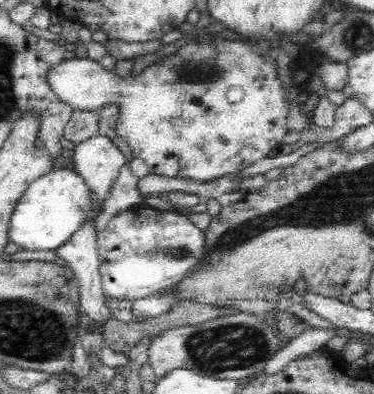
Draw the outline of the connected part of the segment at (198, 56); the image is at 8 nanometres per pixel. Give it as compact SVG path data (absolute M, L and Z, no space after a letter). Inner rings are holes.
M203 39L189 43L163 63L150 65L137 77L119 79L113 73L105 71L101 64L89 58L77 59L66 56L49 71L47 83L59 100L71 106L74 111L93 112L107 103L115 103L121 109L116 133L132 149L135 158L145 161L150 173L168 178L189 178L197 182L210 182L240 169L265 157L269 151L283 144L287 129L299 133L309 129L311 123L305 114L299 113L299 103L295 91L289 95L289 103L277 79L277 67L273 57L261 57L257 51L242 41L223 41L223 39Z

